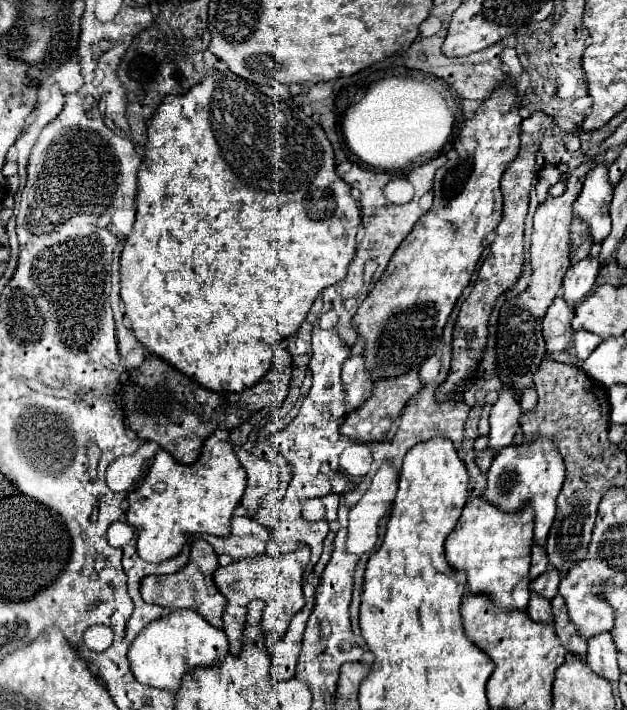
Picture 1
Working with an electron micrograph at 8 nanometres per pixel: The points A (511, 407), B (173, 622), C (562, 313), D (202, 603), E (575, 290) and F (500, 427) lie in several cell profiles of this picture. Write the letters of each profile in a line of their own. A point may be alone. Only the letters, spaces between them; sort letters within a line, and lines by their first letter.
A F
B
C
D
E

